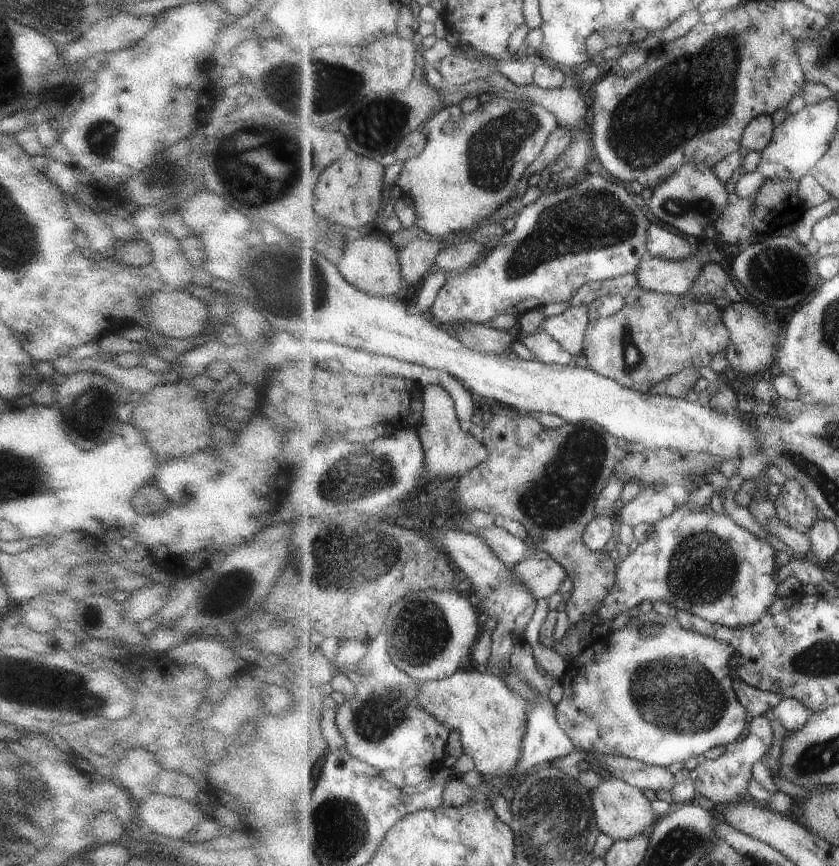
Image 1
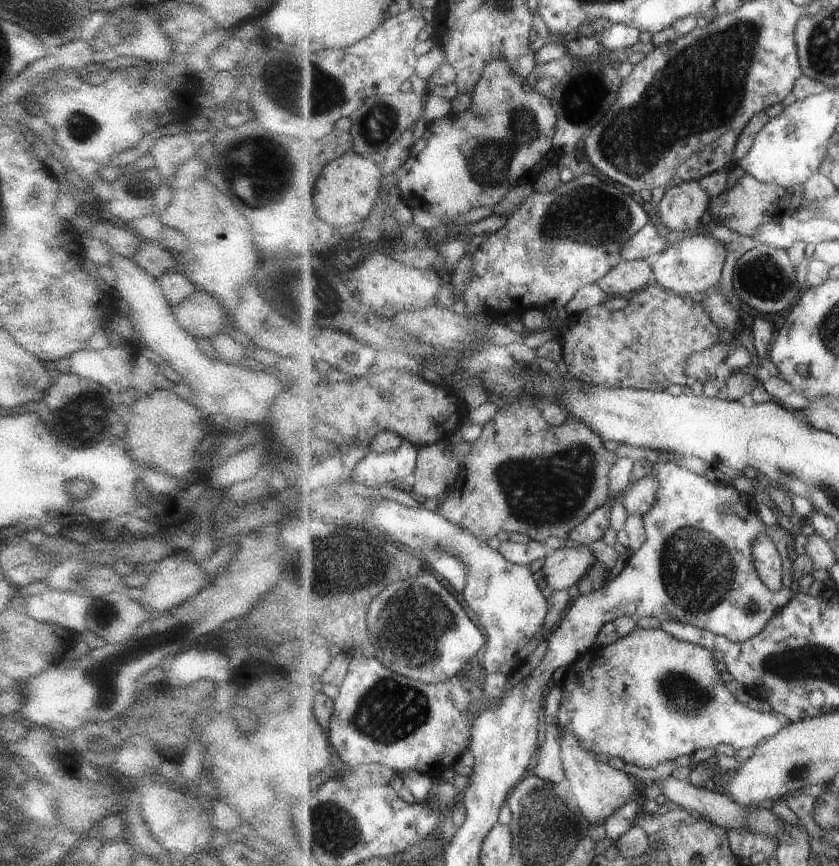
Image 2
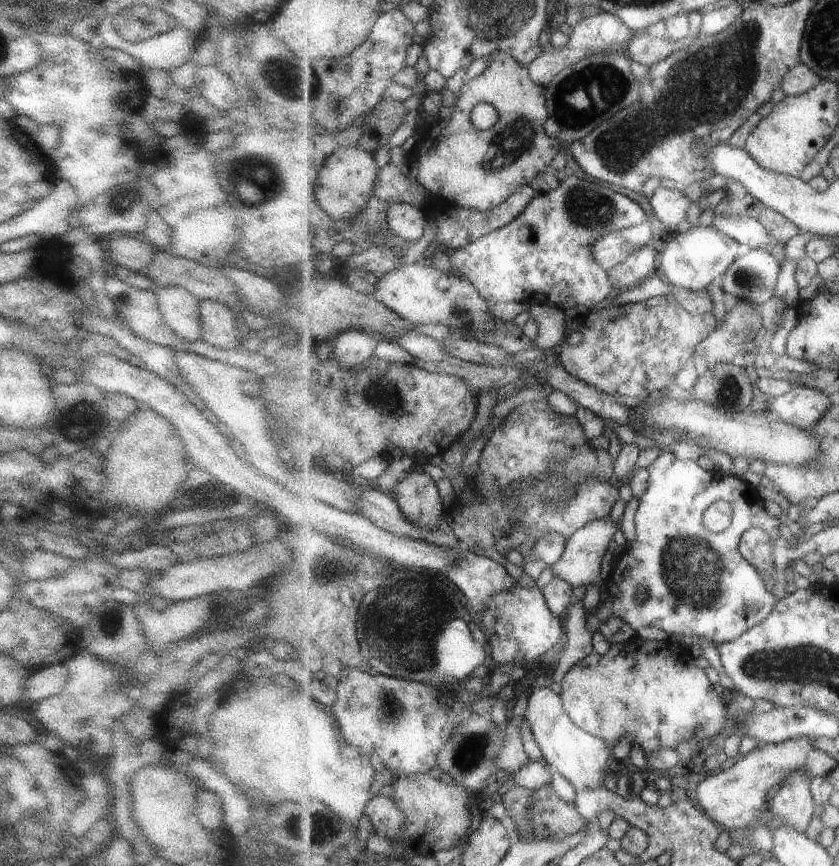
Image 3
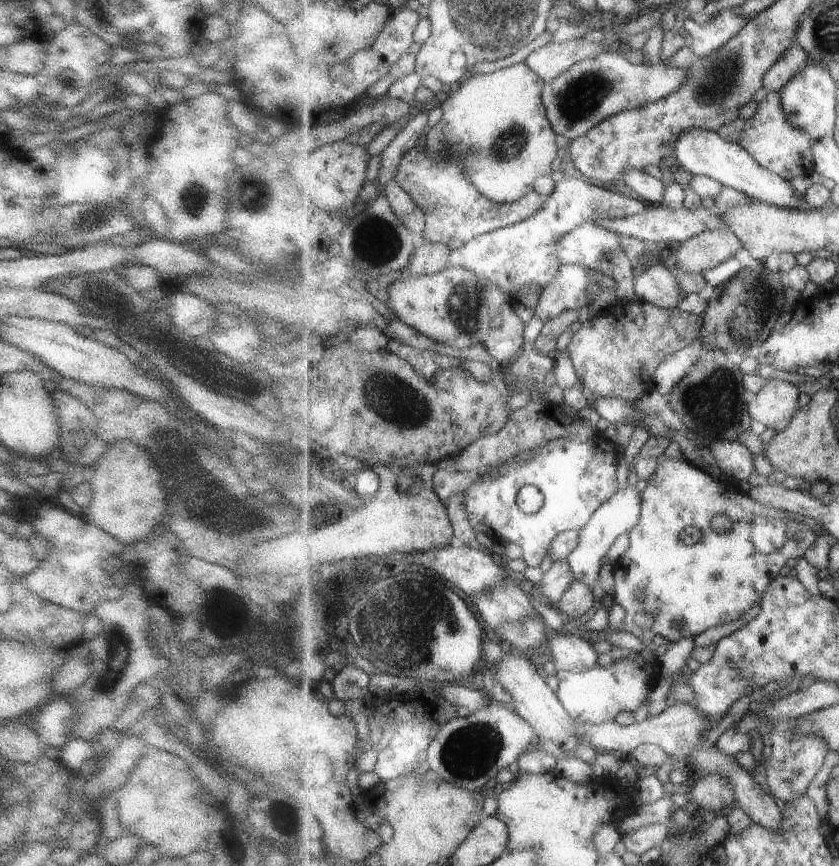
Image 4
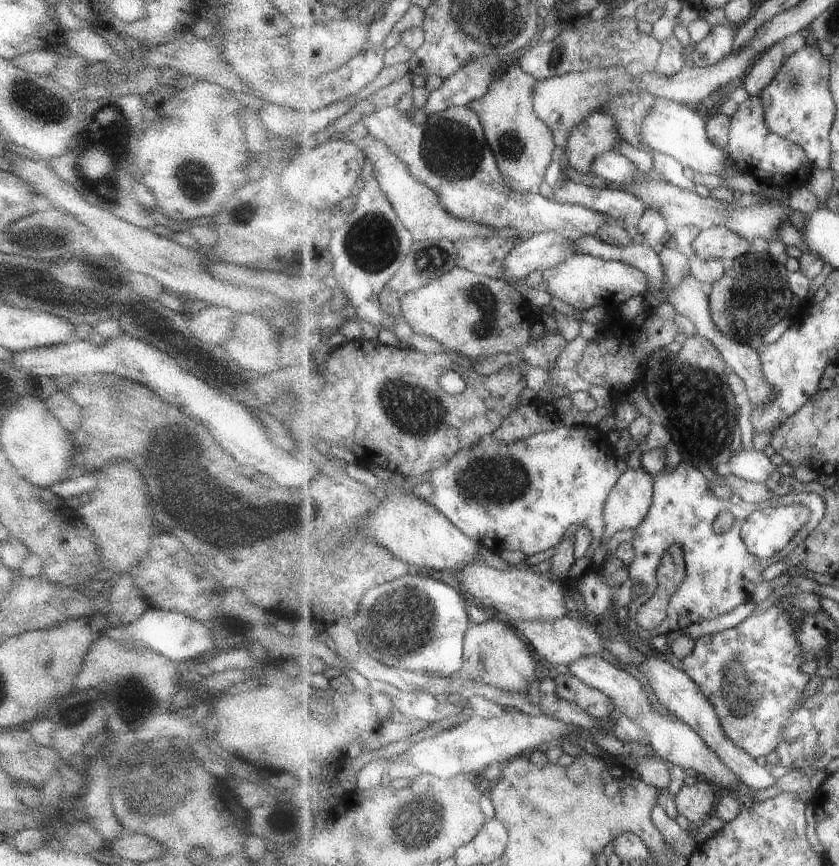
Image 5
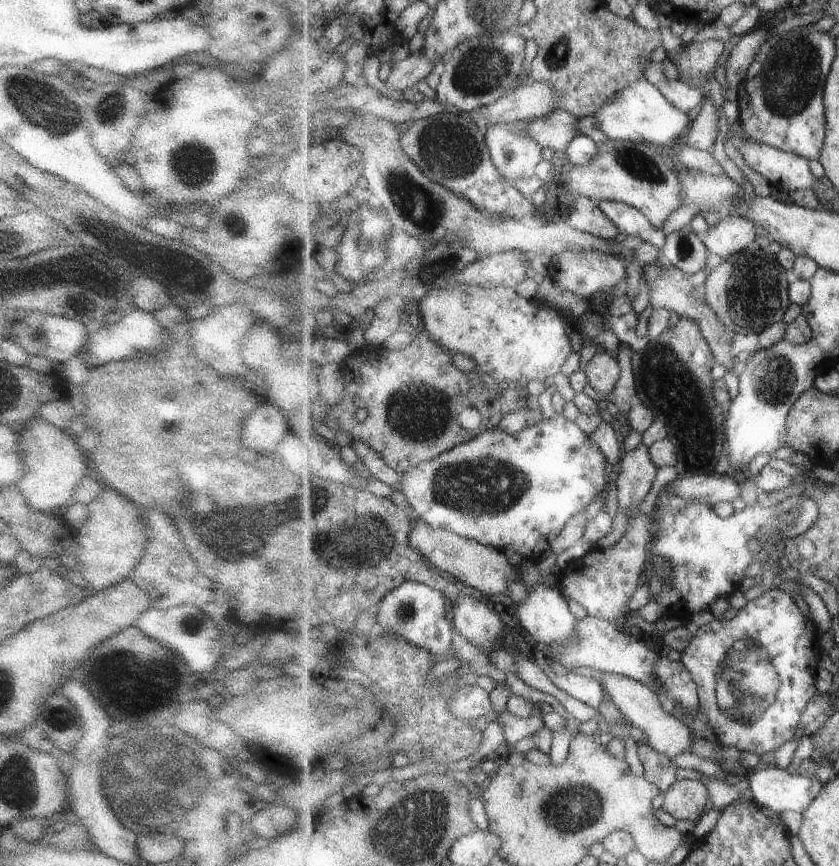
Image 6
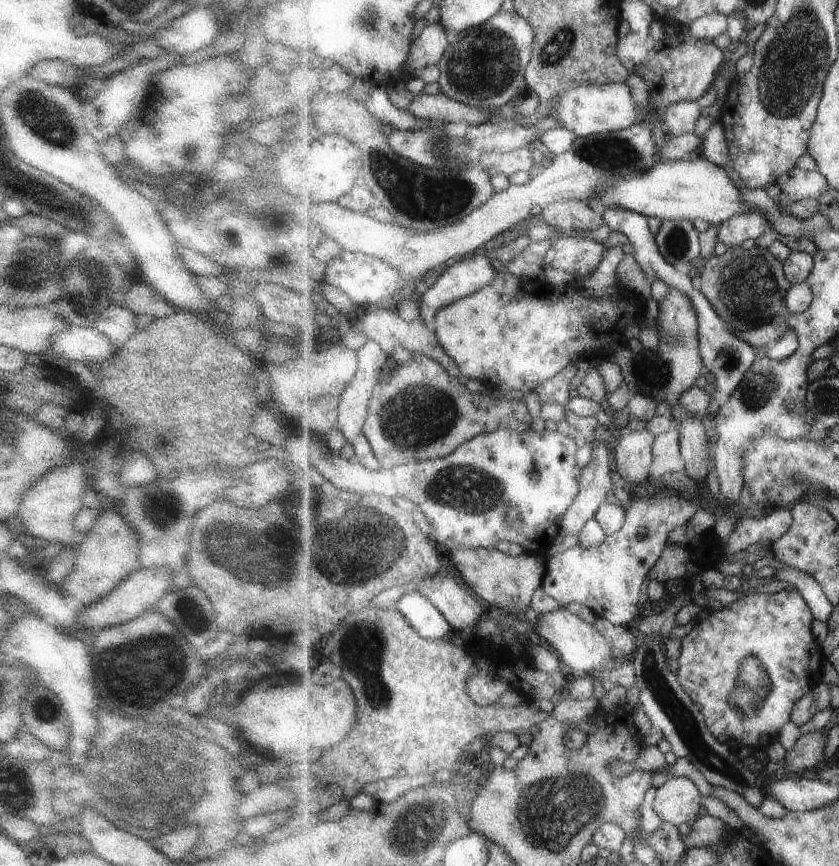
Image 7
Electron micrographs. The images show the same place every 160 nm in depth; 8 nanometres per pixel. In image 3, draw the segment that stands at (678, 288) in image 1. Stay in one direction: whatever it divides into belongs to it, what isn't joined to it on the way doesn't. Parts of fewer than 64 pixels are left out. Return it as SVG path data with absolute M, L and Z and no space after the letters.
M698 225L689 230L681 229L671 234L669 242L661 246L656 274L679 288L692 291L707 289L738 260L739 243L715 227Z

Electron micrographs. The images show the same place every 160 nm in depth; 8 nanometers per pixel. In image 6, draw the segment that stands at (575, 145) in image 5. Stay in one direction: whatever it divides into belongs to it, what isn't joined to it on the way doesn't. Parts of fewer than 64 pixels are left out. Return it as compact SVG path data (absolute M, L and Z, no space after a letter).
M555 111L549 116L528 120L527 132L541 146L565 153L569 145L582 135L579 118L569 111Z

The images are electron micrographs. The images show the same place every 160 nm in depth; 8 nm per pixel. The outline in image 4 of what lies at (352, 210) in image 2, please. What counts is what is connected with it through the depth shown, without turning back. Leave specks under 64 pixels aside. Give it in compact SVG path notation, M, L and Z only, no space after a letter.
M349 140L335 141L313 151L311 162L309 162L309 154L307 153L295 156L291 173L296 186L299 182L301 196L309 196L309 192L311 192L313 204L321 211L332 213L347 210L360 201L363 187L368 181L369 160L371 160L371 154L367 152L367 146L352 143Z

